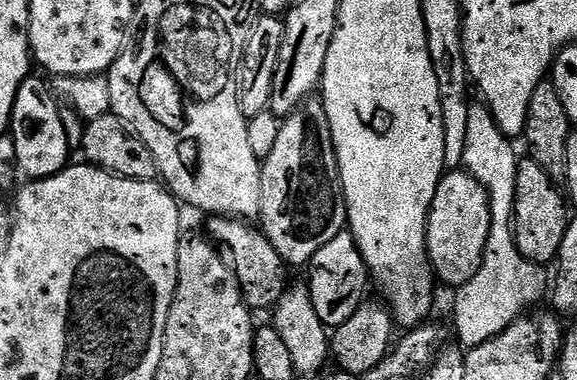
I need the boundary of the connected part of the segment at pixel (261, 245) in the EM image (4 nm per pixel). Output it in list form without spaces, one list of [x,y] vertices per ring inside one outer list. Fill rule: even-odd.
[[[213,217],[208,222],[208,238],[216,247],[224,263],[231,264],[231,270],[239,281],[245,302],[253,309],[276,307],[287,290],[287,282],[285,283],[287,267],[281,262],[279,253],[273,248],[269,238],[265,236],[265,232],[248,222],[232,217]]]

